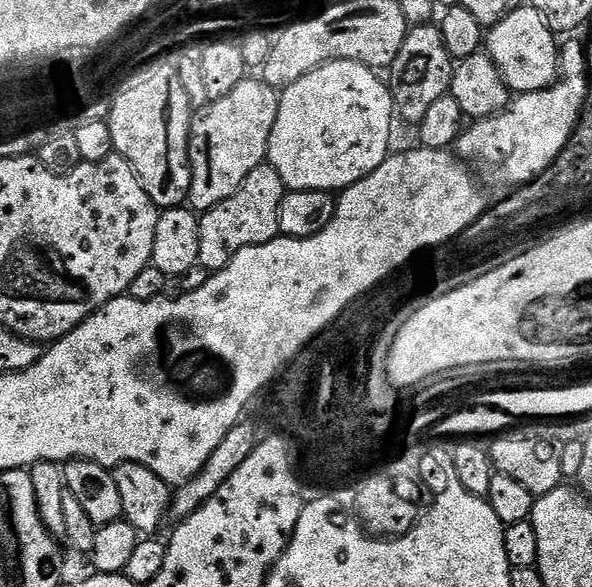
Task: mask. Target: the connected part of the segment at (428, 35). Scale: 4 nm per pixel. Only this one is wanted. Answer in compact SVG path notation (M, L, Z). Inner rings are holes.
M437 23L413 25L404 38L404 46L400 46L400 54L396 54L388 69L388 83L397 119L417 126L426 111L449 93L455 65L444 46L442 30Z

